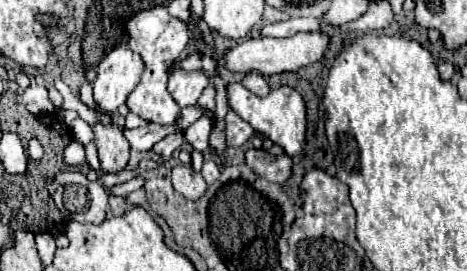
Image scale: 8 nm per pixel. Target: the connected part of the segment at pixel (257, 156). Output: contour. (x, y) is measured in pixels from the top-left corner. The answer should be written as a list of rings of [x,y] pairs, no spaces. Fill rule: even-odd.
[[[247,150],[245,152],[245,164],[261,178],[275,182],[275,184],[285,184],[291,176],[291,158],[285,156],[271,156],[265,150]]]

